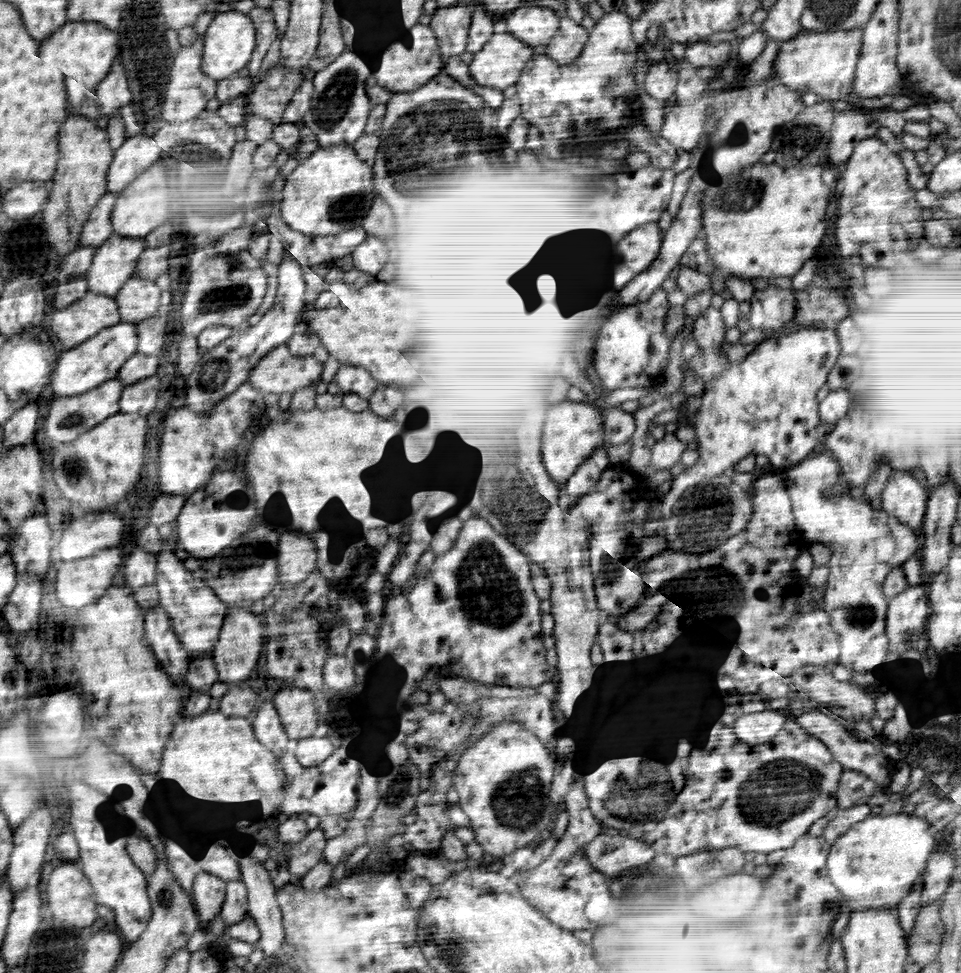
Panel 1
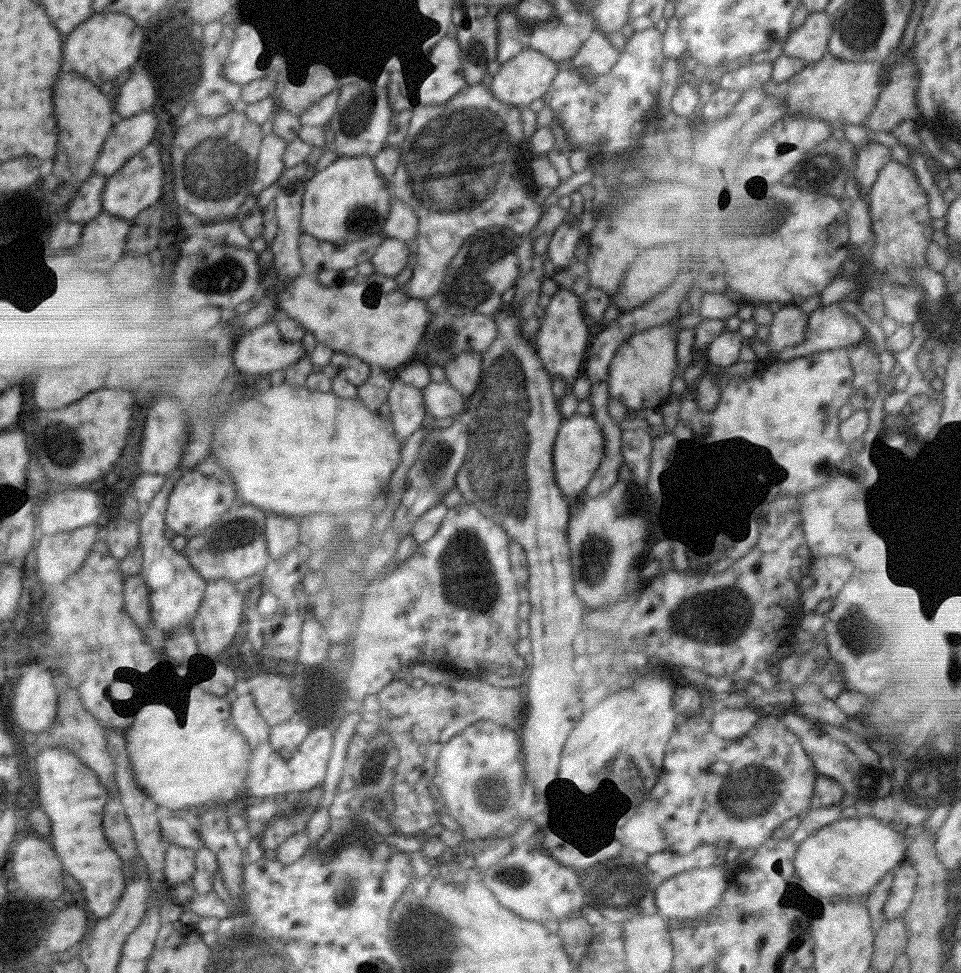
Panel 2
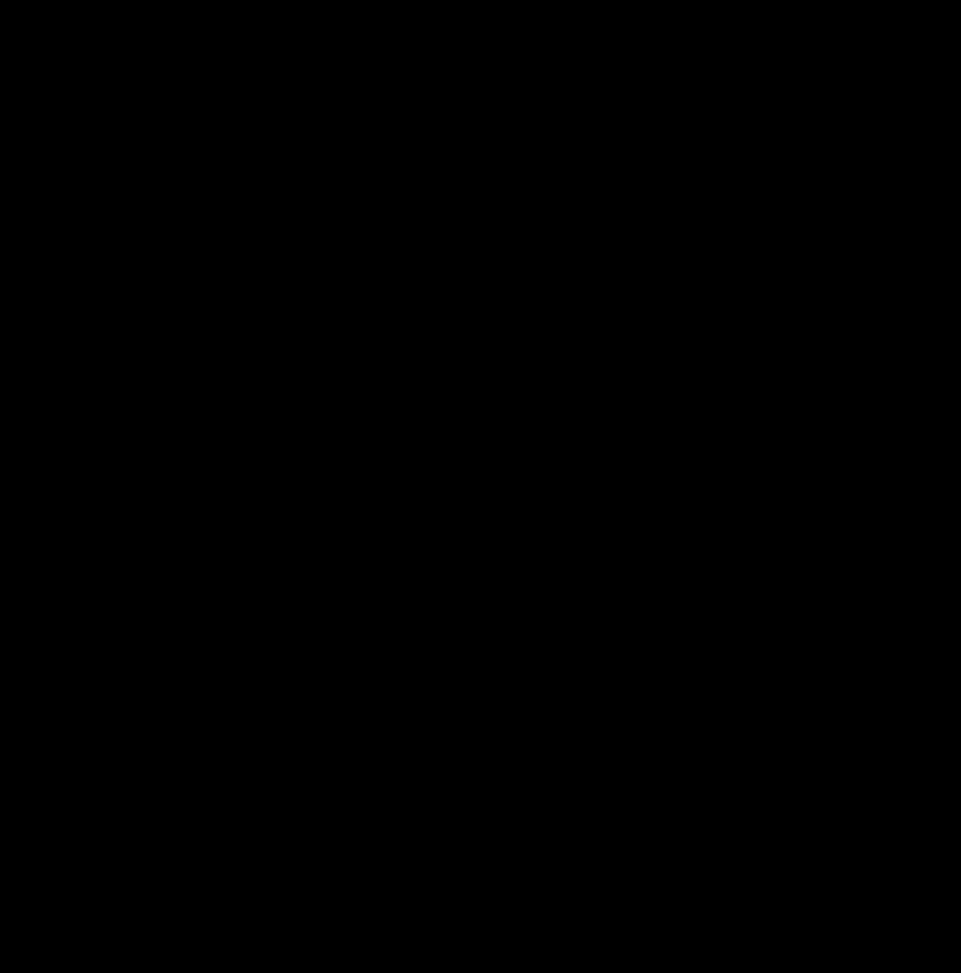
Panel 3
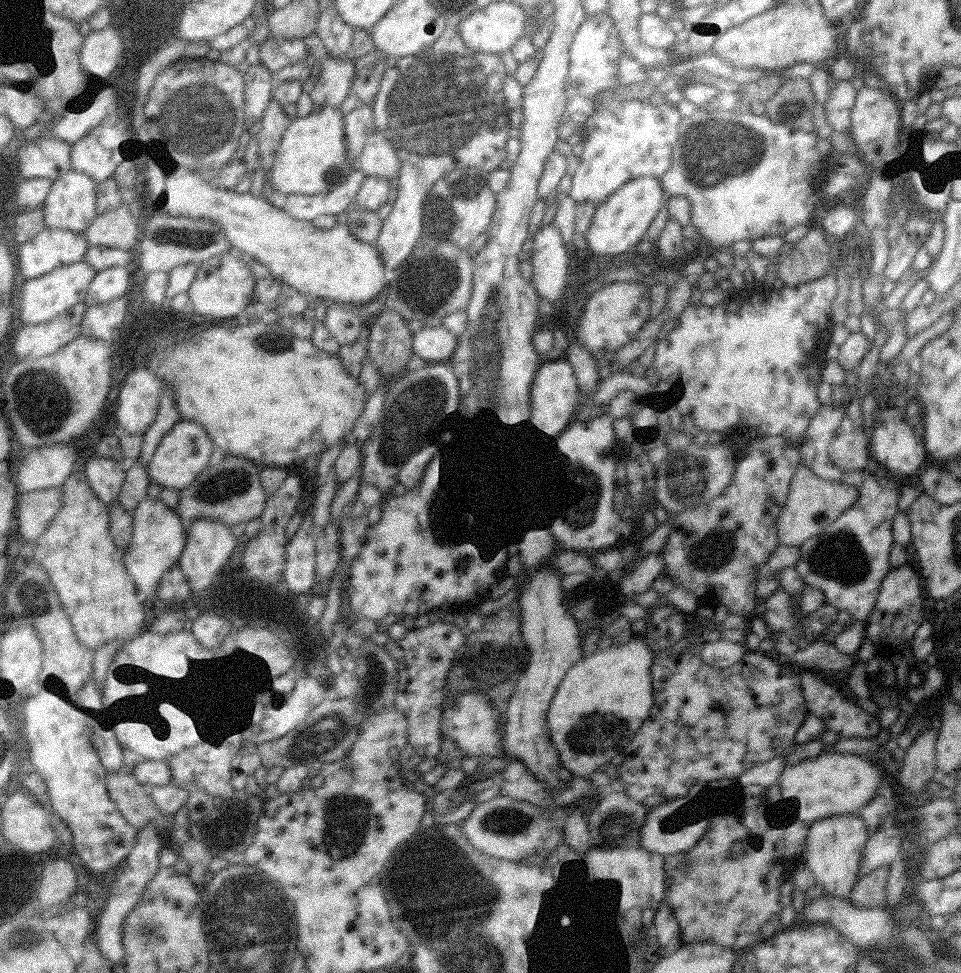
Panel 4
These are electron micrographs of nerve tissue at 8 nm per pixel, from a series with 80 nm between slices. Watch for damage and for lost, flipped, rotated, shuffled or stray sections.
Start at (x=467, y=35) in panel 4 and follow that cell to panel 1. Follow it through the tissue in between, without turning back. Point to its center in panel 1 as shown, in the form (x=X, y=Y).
(x=502, y=64)

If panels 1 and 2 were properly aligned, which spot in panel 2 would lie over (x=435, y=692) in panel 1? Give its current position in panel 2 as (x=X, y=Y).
(x=414, y=678)

